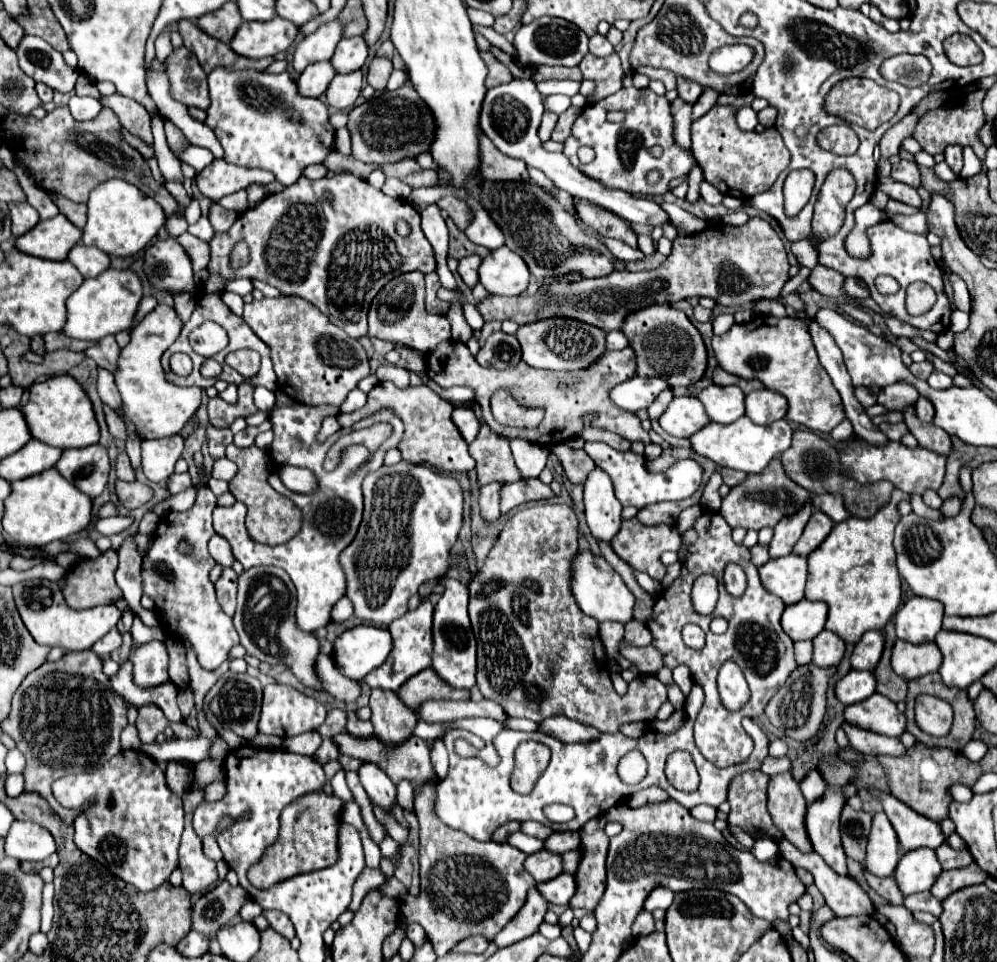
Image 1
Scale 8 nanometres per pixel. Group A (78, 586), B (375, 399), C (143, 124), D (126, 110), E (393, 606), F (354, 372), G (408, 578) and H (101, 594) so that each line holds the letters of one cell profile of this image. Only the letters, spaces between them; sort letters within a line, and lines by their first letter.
A H
B
C D
E G
F

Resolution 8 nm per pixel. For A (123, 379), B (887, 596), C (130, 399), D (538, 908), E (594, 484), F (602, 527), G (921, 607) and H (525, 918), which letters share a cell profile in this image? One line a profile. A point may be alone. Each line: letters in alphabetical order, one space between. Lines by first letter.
A C
B
D H
E F
G

